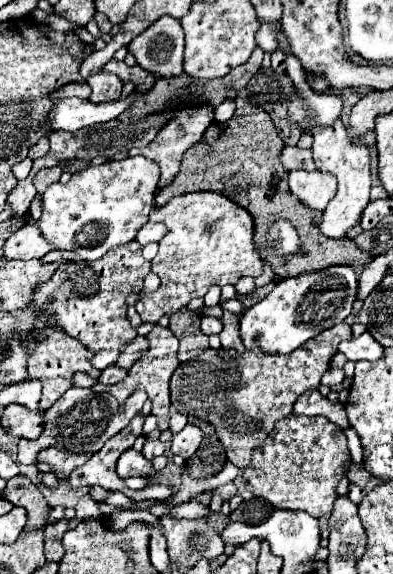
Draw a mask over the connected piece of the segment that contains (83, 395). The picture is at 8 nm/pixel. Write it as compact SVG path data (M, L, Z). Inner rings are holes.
M73 386L45 412L41 436L35 440L23 440L23 438L19 440L17 460L19 460L19 464L37 464L39 452L49 446L57 446L57 448L77 452L77 454L95 454L97 450L103 448L103 444L111 436L115 436L121 428L125 428L135 414L141 412L145 400L147 400L147 394L137 390L125 400L123 412L119 412L119 404L111 394L103 394L103 392L99 394L89 388Z

